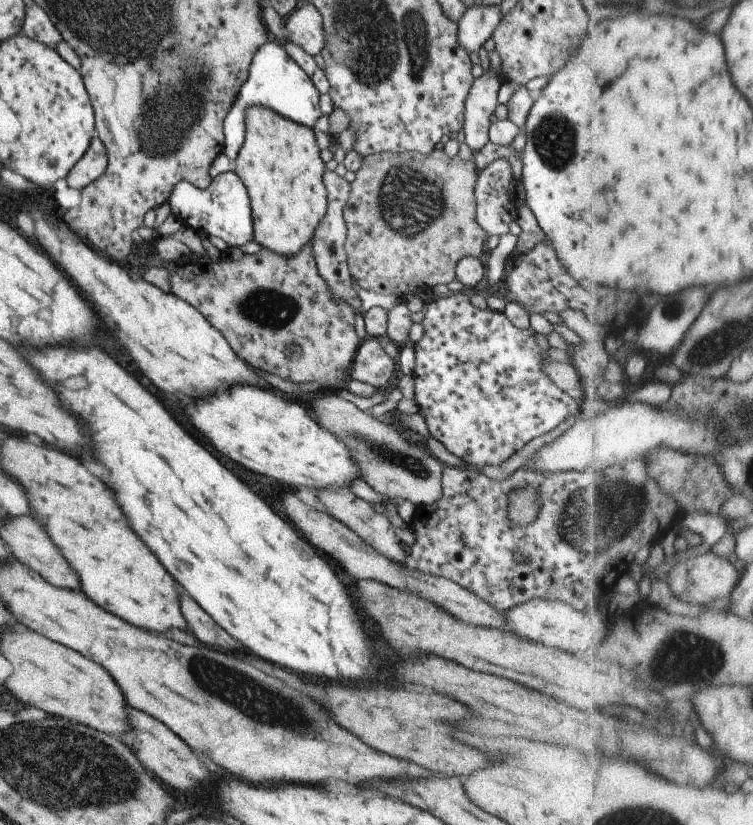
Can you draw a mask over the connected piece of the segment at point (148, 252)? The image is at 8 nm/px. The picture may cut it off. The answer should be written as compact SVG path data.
M157 229L154 232L154 237L150 238L150 240L134 240L130 254L126 259L118 262L118 265L122 266L133 280L143 278L144 274L152 267L148 257L158 253L156 244L161 238L162 234Z

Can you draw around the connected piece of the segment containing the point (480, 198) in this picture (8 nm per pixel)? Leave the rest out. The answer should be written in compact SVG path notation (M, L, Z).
M498 159L486 165L479 172L475 184L477 223L489 234L501 237L509 232L510 224L517 218L517 188L511 164L506 159Z

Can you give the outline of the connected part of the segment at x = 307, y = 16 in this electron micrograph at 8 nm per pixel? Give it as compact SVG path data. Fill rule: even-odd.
M313 3L298 6L284 21L288 40L308 54L315 55L322 52L326 42L323 16Z

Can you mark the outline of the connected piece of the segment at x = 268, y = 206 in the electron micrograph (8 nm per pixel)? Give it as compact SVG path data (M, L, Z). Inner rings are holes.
M262 106L250 107L245 112L245 141L242 148L240 148L238 156L236 158L236 170L235 173L242 179L242 182L246 185L249 197L251 200L251 211L253 216L253 240L262 246L264 249L277 252L284 256L295 255L304 245L312 242L315 235L316 227L319 226L320 221L324 218L327 211L327 190L323 183L323 172L325 171L324 162L320 159L321 149L316 142L315 130L312 127L307 127L293 120L282 116L280 113L273 111L271 108Z

